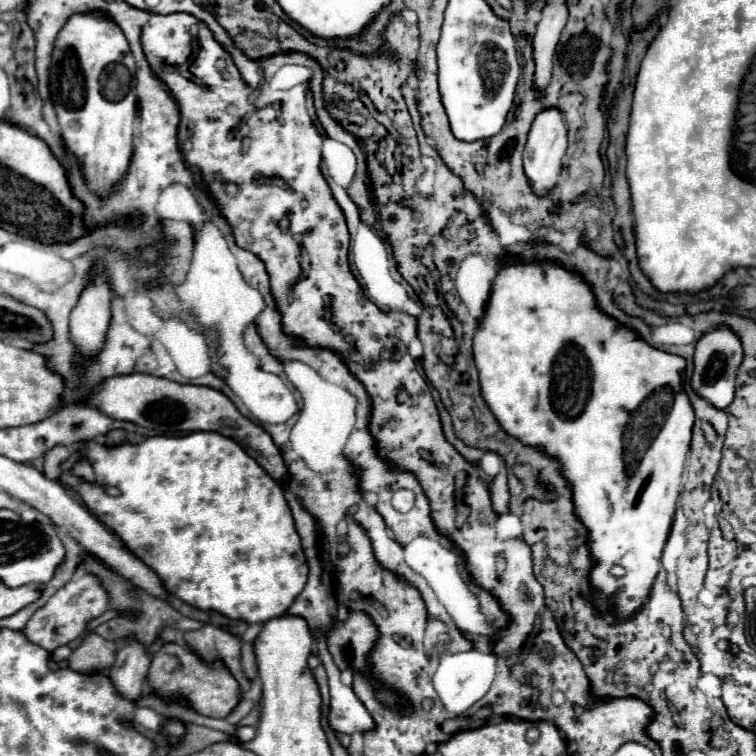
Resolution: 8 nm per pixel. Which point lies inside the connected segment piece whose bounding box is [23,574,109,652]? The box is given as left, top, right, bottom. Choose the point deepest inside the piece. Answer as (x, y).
(65, 617)

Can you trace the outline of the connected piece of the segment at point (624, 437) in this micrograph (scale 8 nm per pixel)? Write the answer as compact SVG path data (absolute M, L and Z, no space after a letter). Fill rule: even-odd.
M503 256L493 280L493 288L485 306L485 314L479 320L475 338L473 338L473 356L475 364L479 370L479 382L481 382L481 394L493 414L497 416L501 428L519 438L523 444L537 444L543 446L545 452L561 462L561 472L569 480L573 488L573 500L575 500L575 510L579 520L587 526L589 530L589 540L591 540L591 554L595 558L595 566L591 570L591 584L599 590L595 596L597 604L603 608L615 612L617 618L627 618L635 610L643 606L647 600L647 594L651 590L651 584L661 570L661 552L665 546L665 540L671 530L673 514L677 510L677 498L681 492L681 474L685 466L685 458L691 446L691 428L695 422L695 410L689 402L689 396L683 390L683 376L685 376L685 358L677 354L667 354L659 348L649 346L637 330L631 326L619 322L611 314L605 314L593 294L591 284L585 280L585 276L577 270L569 270L563 264L555 260L531 260L525 262L519 256ZM611 566L623 566L627 572L621 578L615 578L609 574Z

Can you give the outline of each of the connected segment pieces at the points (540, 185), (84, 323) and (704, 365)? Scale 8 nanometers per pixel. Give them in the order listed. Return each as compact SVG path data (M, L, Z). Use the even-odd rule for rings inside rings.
M551 106L551 108L543 108L529 132L529 140L523 152L523 168L525 174L531 182L531 188L535 194L543 196L547 194L555 184L557 184L557 176L559 170L565 162L565 150L567 150L567 122L565 122L565 114L561 112L561 108Z
M97 274L93 278L93 284L81 294L79 304L71 312L69 334L83 358L93 358L103 346L105 332L111 320L109 300L111 288L107 280Z
M721 324L715 330L709 330L707 334L703 334L697 342L695 348L695 372L691 378L691 386L693 390L707 398L715 408L725 410L731 402L733 402L733 394L735 394L735 374L739 370L743 362L743 346L741 346L741 338L735 334L733 328Z

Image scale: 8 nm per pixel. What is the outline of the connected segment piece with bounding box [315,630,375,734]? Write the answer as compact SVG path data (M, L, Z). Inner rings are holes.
M317 630L315 634L317 634L317 644L315 644L317 654L327 670L327 676L329 676L329 690L331 690L329 720L331 720L331 726L343 734L375 730L375 720L371 718L371 714L367 714L367 708L363 706L363 702L359 702L357 694L353 692L353 686L345 686L341 682L341 672L335 666L331 654L327 650L323 632Z

